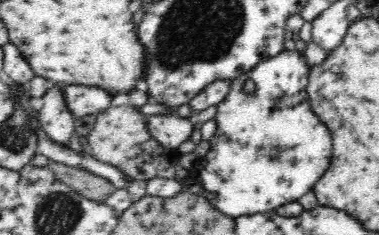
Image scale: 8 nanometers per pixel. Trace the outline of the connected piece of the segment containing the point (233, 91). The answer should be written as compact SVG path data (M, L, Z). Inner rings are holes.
M284 49L231 81L230 93L217 105L214 123L218 125L218 131L209 141L212 148L193 170L203 184L204 197L223 214L236 219L298 201L304 193L312 191L314 183L328 169L332 161L332 137L328 127L318 119L310 105L306 91L308 74L309 66L302 52ZM246 81L254 83L253 92L247 91L244 85Z

